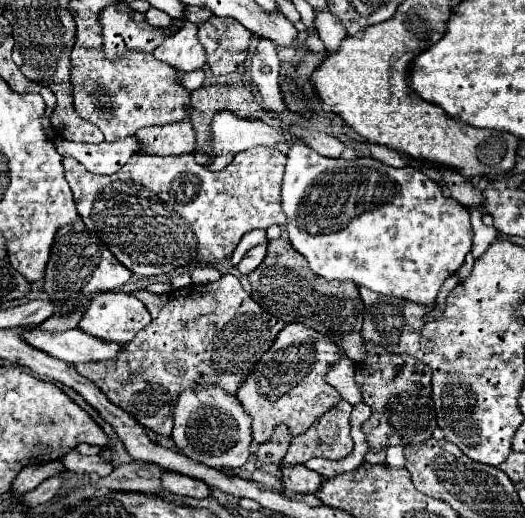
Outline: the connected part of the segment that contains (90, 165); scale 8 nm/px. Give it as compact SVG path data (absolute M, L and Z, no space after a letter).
M55 137L55 147L59 155L77 159L91 173L111 175L119 171L133 153L139 151L139 141L135 137L127 137L115 143L103 141L97 145L89 145L89 143L73 143L73 141Z

